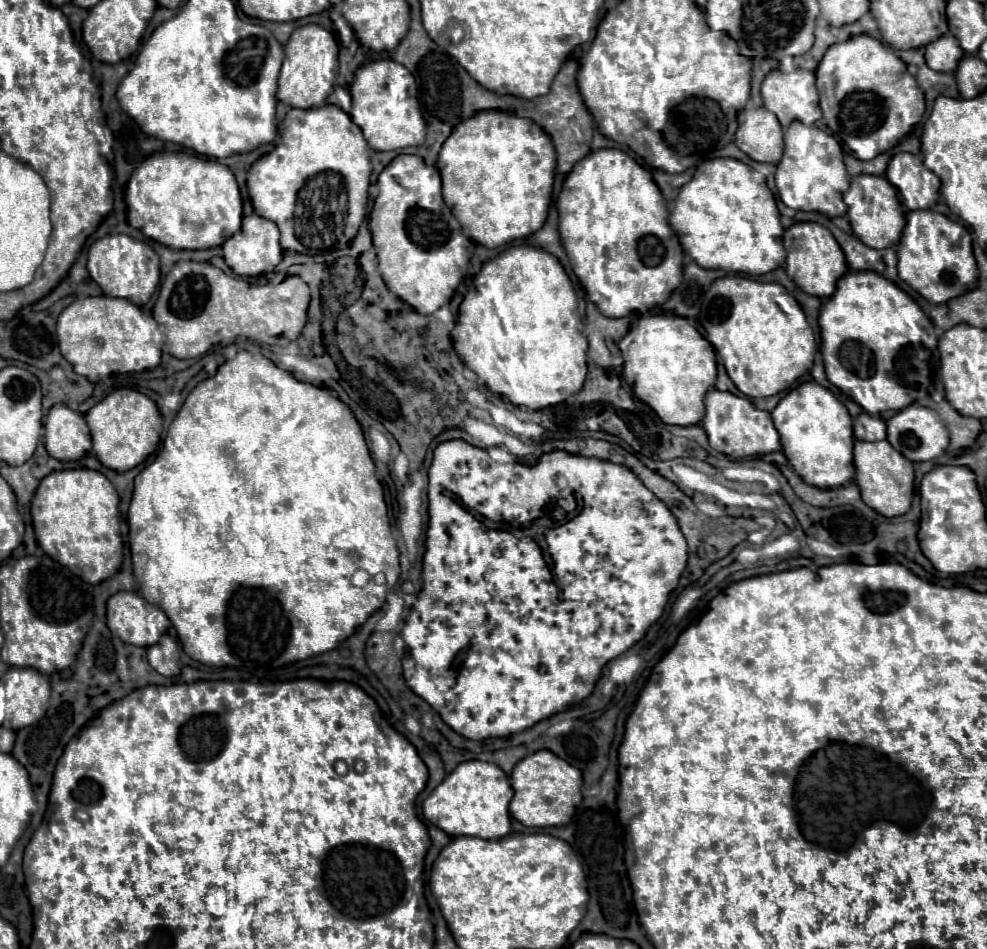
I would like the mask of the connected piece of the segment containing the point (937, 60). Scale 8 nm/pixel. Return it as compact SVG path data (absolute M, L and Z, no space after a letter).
M943 35L925 47L925 61L933 71L953 73L965 51L961 51L953 35Z

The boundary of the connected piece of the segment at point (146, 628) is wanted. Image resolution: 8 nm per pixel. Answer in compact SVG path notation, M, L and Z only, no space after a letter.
M119 591L107 601L107 627L117 635L123 643L149 647L159 641L159 637L169 629L167 615L157 606L147 603L139 593Z

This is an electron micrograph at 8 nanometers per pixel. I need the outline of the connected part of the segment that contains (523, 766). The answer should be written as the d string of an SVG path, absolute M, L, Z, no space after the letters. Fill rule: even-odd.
M543 749L527 755L513 767L511 785L515 797L509 805L511 815L525 827L555 827L567 825L581 801L581 771L571 767L567 761L559 759L555 753ZM579 795L579 797L577 797Z

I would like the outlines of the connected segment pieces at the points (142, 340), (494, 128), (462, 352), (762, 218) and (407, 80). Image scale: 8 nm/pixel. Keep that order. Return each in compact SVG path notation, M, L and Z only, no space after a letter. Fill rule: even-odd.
M85 297L69 307L63 309L63 313L57 319L57 341L61 355L73 365L73 371L77 375L87 377L91 383L99 383L107 379L111 373L135 373L145 369L155 369L161 363L161 349L163 349L163 327L147 313L143 313L137 305L129 303L127 299L115 299L115 297ZM97 339L103 339L103 347L97 345Z
M481 111L473 115L459 123L443 143L437 169L443 179L443 199L471 241L495 249L543 227L553 191L555 147L551 137L531 119L521 119L503 111Z
M515 245L506 247L495 259L487 261L481 273L469 283L459 307L453 341L459 357L493 393L499 393L513 405L543 409L565 401L583 387L587 373L587 339L581 329L583 321L578 311L578 297L561 263L539 247Z
M733 158L703 161L693 179L681 187L669 217L683 251L703 269L763 275L785 265L783 225L765 177Z
M381 59L373 61L369 65L363 65L355 73L355 81L351 83L352 107L347 115L353 119L355 125L361 127L365 141L369 143L371 149L375 151L393 151L393 149L403 149L403 147L417 147L423 145L426 136L426 121L421 113L421 105L415 95L417 82L407 67L403 67L397 61L391 59Z

